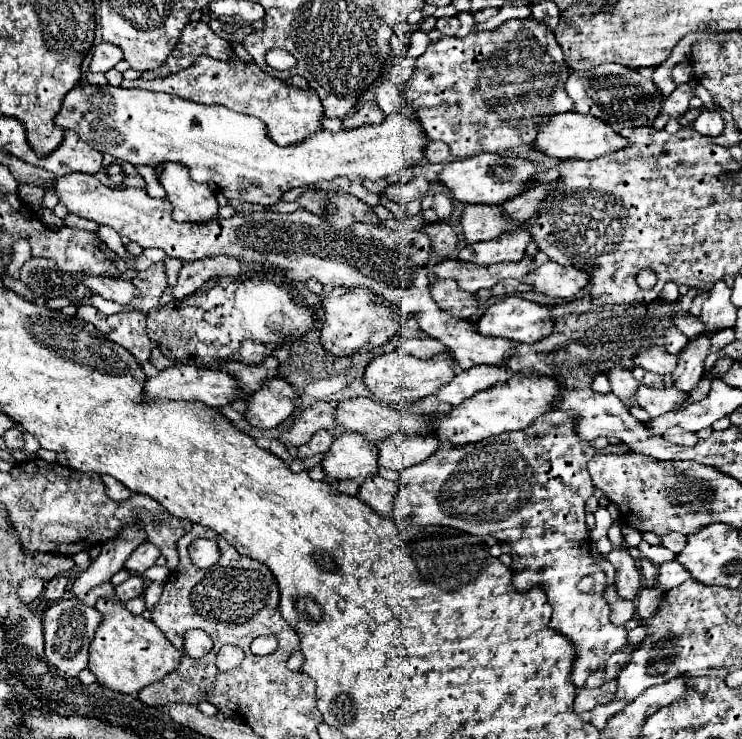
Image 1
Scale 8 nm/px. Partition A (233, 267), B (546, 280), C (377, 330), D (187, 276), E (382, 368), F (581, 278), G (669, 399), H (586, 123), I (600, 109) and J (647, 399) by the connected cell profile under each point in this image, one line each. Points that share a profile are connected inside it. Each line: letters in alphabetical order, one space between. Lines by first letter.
A D
B F
C
E
G J
H
I

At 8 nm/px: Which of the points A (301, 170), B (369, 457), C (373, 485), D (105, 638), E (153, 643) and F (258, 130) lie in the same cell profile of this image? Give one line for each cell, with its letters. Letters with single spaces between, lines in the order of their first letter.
A F
B
C
D E

